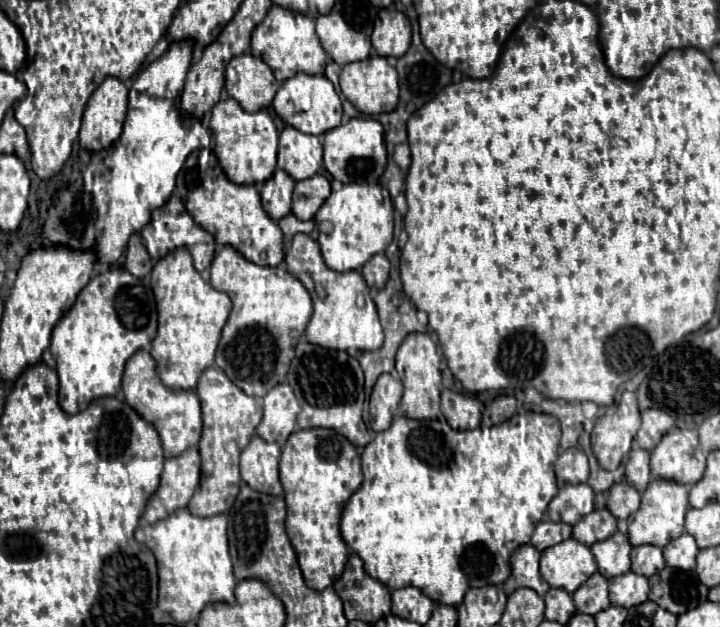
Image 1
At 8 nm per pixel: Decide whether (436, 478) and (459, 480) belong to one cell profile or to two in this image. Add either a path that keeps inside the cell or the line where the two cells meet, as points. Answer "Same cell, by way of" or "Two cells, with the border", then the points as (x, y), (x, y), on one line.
Same cell, by way of (449, 478), (454, 484)

